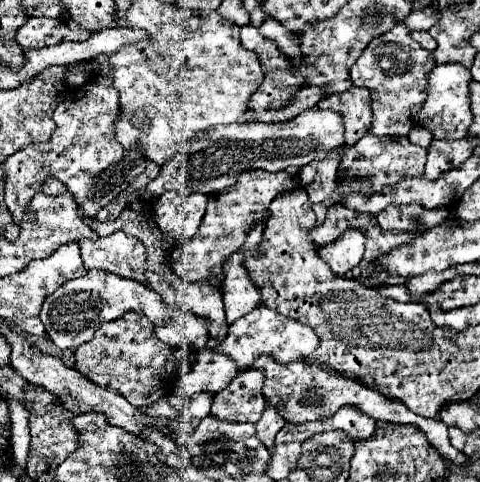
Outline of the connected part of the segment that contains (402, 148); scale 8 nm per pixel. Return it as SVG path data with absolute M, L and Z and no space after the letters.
M365 135L357 145L347 145L345 157L341 161L341 169L347 169L347 177L369 177L373 181L371 191L381 191L385 185L397 183L405 177L419 177L423 175L425 167L425 155L427 151L419 145L409 143L407 137L377 137L377 135Z

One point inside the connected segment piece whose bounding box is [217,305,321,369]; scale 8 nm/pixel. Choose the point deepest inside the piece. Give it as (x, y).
(263, 331)

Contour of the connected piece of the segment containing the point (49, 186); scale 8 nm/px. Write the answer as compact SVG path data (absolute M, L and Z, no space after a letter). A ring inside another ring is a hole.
M49 177L47 179L47 183L43 183L43 191L47 193L47 195L61 195L61 193L67 193L67 189L65 189L65 185L61 185L61 181L57 181L55 177Z

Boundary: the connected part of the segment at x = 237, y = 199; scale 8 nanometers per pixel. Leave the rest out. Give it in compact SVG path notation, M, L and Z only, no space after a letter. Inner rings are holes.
M253 169L247 173L241 173L237 183L233 187L225 187L219 193L211 193L207 201L207 211L203 217L203 223L199 231L185 241L177 241L177 251L173 255L173 269L185 283L195 281L209 281L209 277L217 277L223 281L223 263L225 259L235 253L247 237L247 231L251 229L253 219L263 217L263 209L277 197L281 191L291 189L291 177L285 171L269 173L263 169Z

